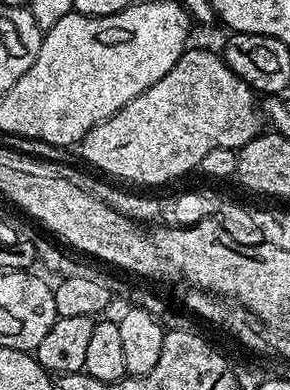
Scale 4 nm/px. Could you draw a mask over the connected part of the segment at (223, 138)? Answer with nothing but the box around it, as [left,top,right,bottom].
[78,47,262,185]

